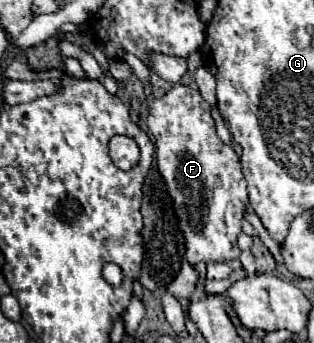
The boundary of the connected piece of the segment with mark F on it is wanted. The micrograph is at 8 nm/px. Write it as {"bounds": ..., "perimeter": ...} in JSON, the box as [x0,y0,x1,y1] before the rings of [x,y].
{"bounds":[148,83,248,265],"perimeter":[[[176,83],[172,87],[172,91],[168,91],[164,97],[160,99],[150,99],[148,101],[150,105],[150,115],[148,115],[148,131],[152,133],[154,137],[154,143],[156,143],[156,157],[158,157],[158,169],[162,171],[162,177],[166,179],[166,189],[170,191],[170,197],[174,199],[174,209],[178,211],[178,221],[180,221],[180,227],[182,227],[182,233],[186,235],[186,261],[190,265],[196,265],[196,263],[210,263],[210,261],[232,261],[232,259],[238,259],[240,257],[240,249],[238,249],[238,235],[242,231],[242,213],[244,209],[248,207],[248,191],[246,191],[246,179],[242,175],[242,169],[240,169],[240,159],[238,155],[234,153],[232,147],[224,145],[220,141],[220,137],[216,135],[216,125],[214,125],[214,119],[210,115],[210,105],[202,99],[200,91],[198,89],[192,89],[188,85],[182,85],[182,83]]]}

